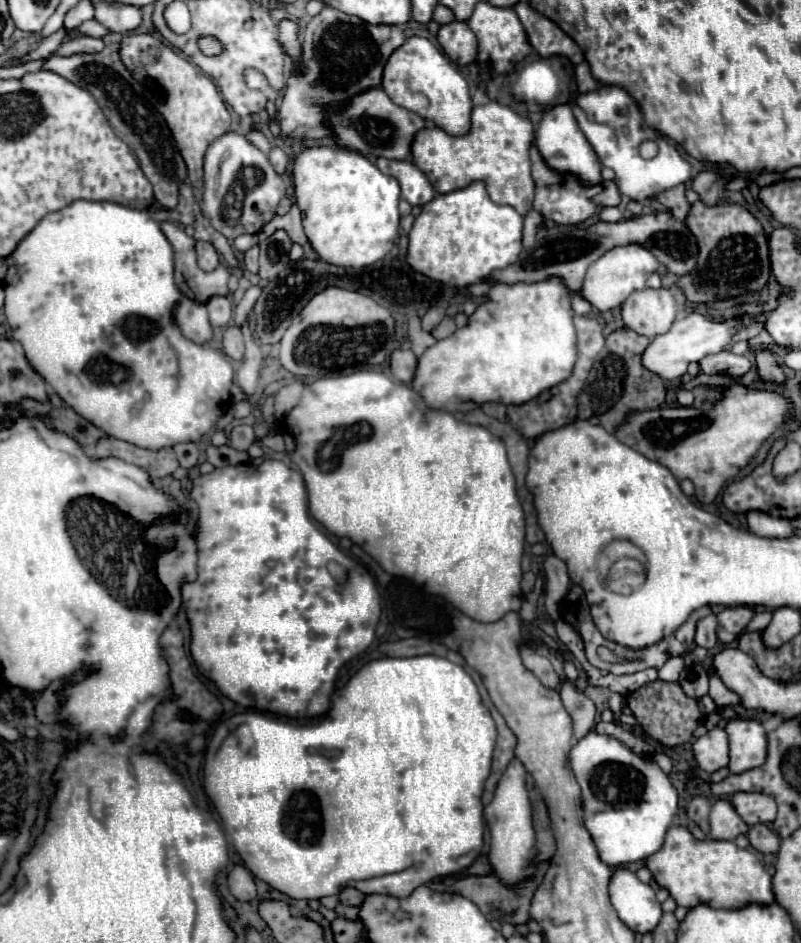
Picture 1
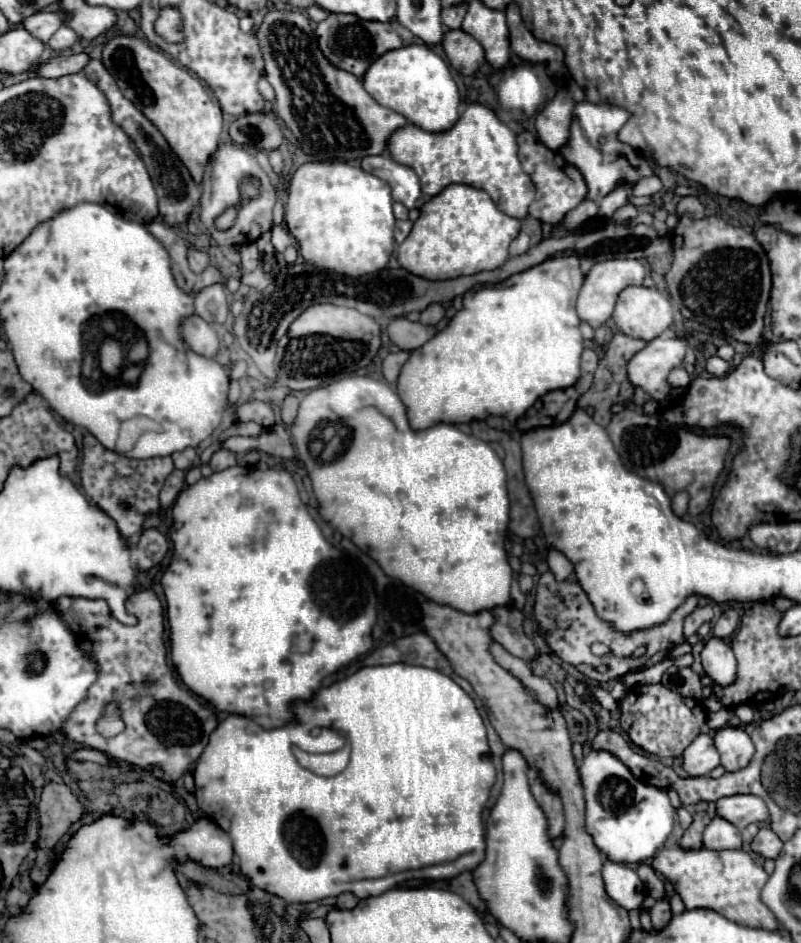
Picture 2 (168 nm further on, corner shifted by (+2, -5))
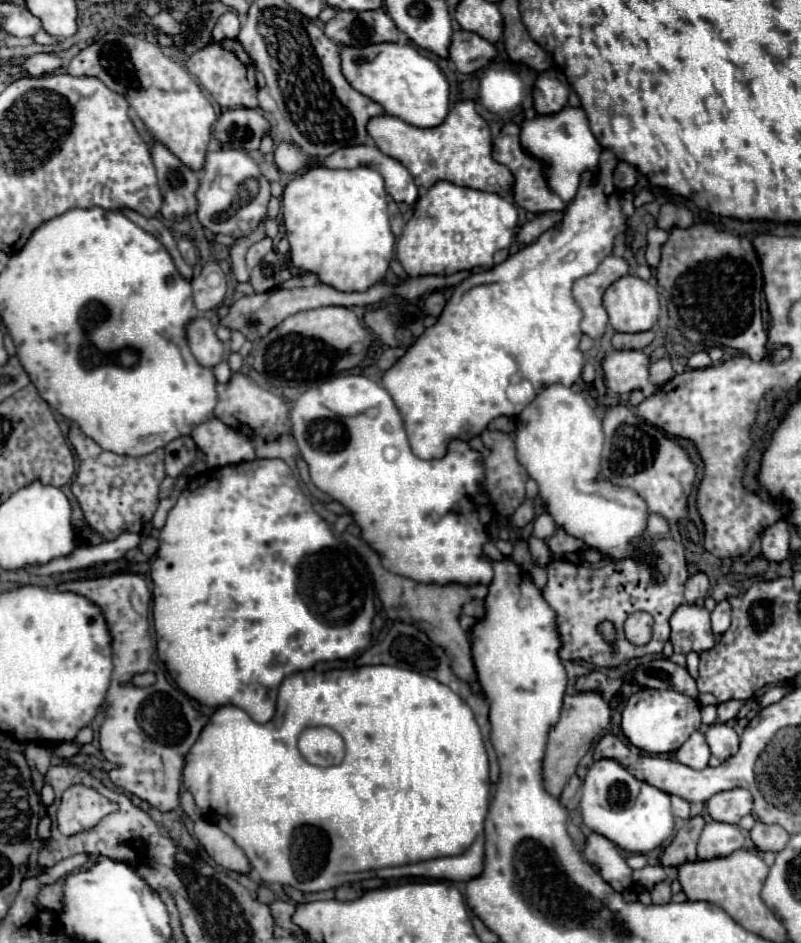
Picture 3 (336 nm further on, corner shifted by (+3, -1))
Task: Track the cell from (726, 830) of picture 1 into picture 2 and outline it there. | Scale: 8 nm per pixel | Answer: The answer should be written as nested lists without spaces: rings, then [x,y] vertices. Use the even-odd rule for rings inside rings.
[[[715,817],[703,833],[703,847],[713,849],[713,851],[741,849],[741,831],[729,821]]]

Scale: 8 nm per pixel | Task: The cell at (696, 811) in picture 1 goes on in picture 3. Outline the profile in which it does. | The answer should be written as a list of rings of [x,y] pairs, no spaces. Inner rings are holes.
[[[700,815],[690,817],[686,821],[686,825],[676,833],[672,843],[660,855],[660,863],[664,867],[678,867],[680,863],[696,861],[698,859],[696,845],[698,845],[698,837],[700,837],[702,827],[704,827],[704,819]]]

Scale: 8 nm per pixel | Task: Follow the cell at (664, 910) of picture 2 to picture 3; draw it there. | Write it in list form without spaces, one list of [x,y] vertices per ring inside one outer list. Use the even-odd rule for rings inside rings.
[[[658,883],[658,885],[652,889],[652,903],[654,903],[654,905],[666,905],[666,903],[670,903],[670,899],[672,899],[670,883]]]

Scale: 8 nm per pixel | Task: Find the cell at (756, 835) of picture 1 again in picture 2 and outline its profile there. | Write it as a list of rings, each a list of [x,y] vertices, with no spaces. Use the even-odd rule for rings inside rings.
[[[763,827],[759,829],[759,833],[755,835],[755,839],[751,841],[751,849],[767,859],[775,859],[779,855],[783,847],[783,841],[777,837],[775,831],[771,831],[769,827]]]

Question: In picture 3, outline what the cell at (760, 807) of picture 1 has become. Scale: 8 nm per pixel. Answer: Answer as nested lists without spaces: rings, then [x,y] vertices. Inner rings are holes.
[[[730,789],[712,795],[706,801],[706,809],[714,821],[738,823],[744,815],[750,815],[754,807],[754,797],[746,789]]]

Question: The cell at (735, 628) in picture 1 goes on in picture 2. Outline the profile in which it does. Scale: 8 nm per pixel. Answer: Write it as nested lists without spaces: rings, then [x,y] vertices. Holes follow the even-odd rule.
[[[725,609],[723,615],[719,617],[719,621],[713,625],[713,635],[723,639],[723,637],[729,637],[733,635],[733,631],[737,629],[739,625],[739,615],[735,609]]]

